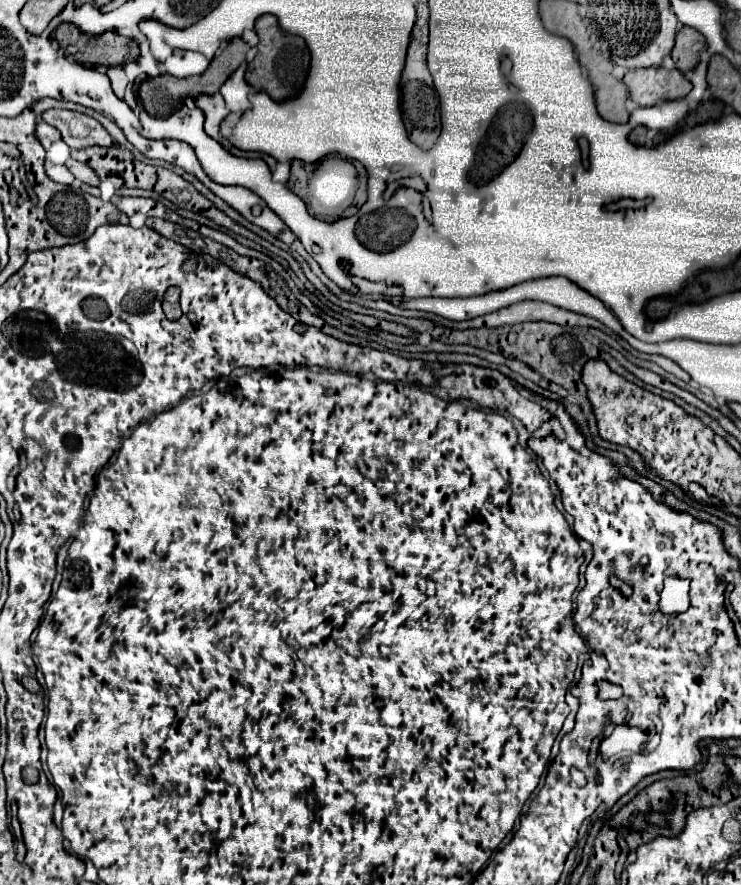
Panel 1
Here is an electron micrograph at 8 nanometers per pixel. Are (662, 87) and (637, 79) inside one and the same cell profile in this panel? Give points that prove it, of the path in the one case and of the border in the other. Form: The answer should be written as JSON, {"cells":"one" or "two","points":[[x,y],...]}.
{"cells":"one","points":[[650,86]]}

